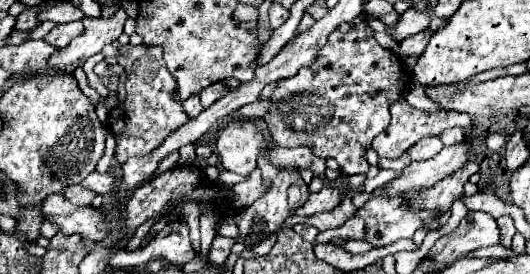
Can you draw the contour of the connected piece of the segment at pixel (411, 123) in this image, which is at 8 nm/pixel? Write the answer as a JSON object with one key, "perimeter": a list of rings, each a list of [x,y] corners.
{"perimeter":[[[392,103],[390,105],[390,113],[392,113],[392,123],[388,125],[386,131],[382,131],[380,135],[376,135],[376,139],[372,143],[374,151],[380,157],[390,157],[390,159],[400,157],[404,151],[408,151],[422,137],[440,135],[448,127],[466,127],[466,125],[470,125],[470,117],[466,113],[446,111],[446,109],[440,109],[440,111],[434,111],[434,113],[426,113],[426,111],[416,111],[408,103]]]}

